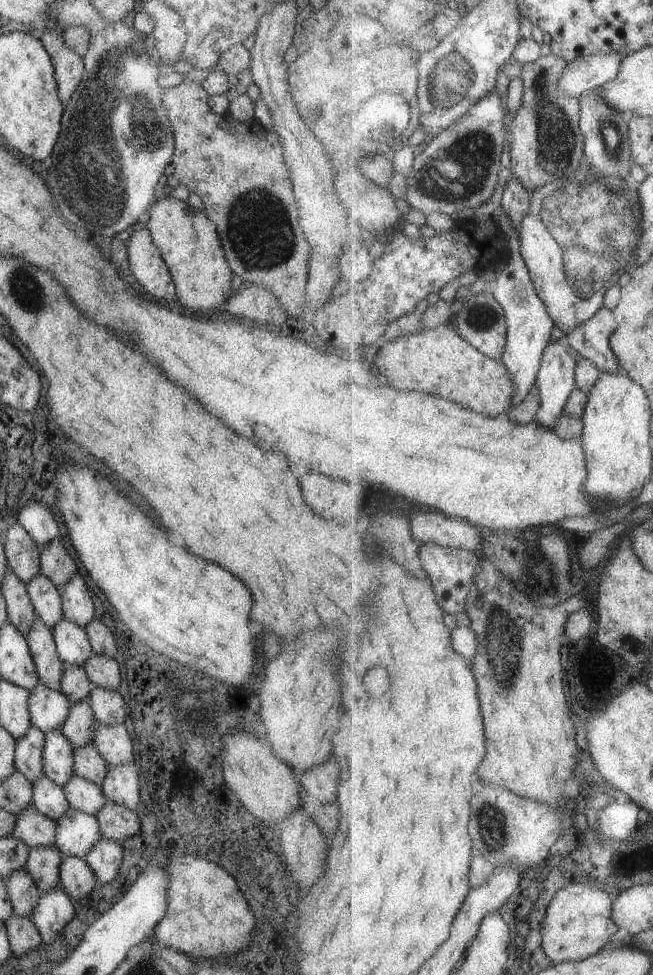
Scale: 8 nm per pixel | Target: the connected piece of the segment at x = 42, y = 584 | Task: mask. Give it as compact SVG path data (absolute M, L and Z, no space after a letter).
M41 572L26 585L35 615L51 629L61 620L62 609L58 588L53 586Z

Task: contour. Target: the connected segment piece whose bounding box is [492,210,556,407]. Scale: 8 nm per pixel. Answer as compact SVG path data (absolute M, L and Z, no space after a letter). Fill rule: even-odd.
M504 210L499 216L499 228L509 240L511 255L504 270L497 273L496 287L492 290L492 294L503 306L505 318L507 318L507 345L502 360L508 365L511 380L515 382L515 388L517 388L517 394L513 396L515 398L513 407L515 407L519 406L531 394L531 388L536 386L543 356L547 346L550 346L552 342L556 325L553 316L547 310L547 302L537 294L537 288L523 259L520 234Z

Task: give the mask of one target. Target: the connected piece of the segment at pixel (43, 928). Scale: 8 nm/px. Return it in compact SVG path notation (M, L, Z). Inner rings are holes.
M56 885L53 890L40 894L29 918L43 944L51 944L73 916L75 910L69 896Z

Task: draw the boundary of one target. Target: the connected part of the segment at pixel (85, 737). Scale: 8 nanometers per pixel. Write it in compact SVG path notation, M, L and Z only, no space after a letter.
M86 699L70 704L67 719L60 730L69 740L72 748L81 748L83 744L93 741L96 726L97 720L95 720L90 703Z

